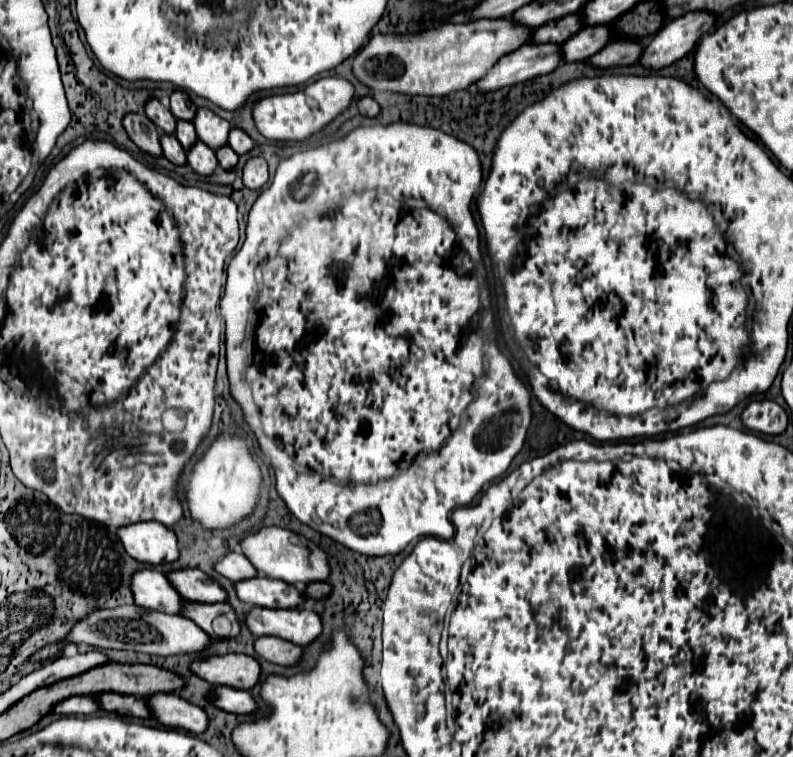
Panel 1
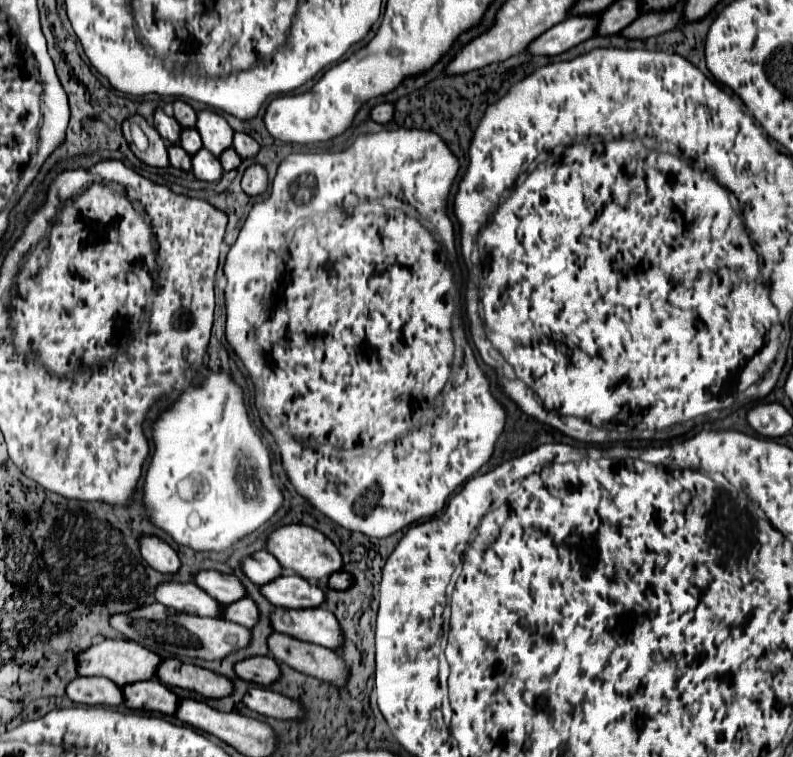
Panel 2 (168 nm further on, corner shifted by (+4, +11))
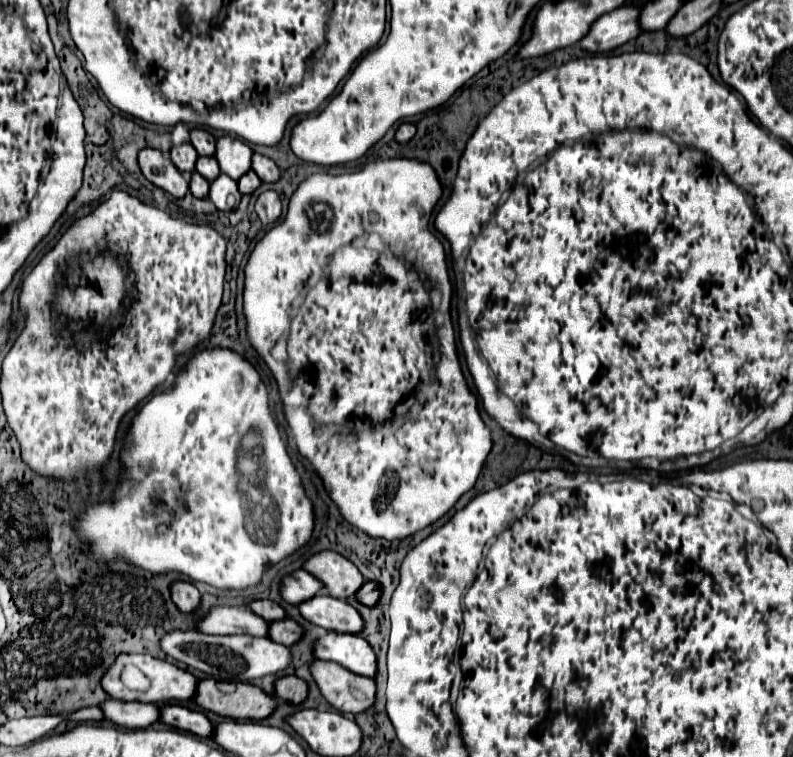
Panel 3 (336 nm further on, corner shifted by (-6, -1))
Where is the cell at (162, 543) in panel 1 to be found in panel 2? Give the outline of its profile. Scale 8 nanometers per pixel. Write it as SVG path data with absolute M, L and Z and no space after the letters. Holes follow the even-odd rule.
M142 534L142 538L138 538L138 544L142 550L142 558L146 558L146 562L154 570L158 570L162 574L172 574L180 568L176 550L162 538L158 538L154 534Z

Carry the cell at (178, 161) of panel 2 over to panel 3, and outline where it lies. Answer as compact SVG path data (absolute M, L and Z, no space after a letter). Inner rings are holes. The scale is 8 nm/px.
M198 172L192 174L192 180L190 180L190 192L196 196L196 198L206 198L208 196L208 180L202 178Z

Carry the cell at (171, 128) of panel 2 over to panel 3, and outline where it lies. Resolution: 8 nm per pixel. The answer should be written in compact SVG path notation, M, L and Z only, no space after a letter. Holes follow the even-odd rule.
M192 144L174 146L172 152L170 152L170 160L174 162L174 166L176 166L182 174L186 174L186 176L190 176L190 174L196 170L196 168L194 168L196 158L198 158L198 154L196 154L196 150L194 150Z

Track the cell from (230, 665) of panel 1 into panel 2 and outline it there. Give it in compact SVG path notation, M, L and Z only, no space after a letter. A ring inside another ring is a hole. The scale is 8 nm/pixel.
M252 656L240 660L234 664L234 672L238 678L254 682L258 686L270 686L280 676L276 660L270 656Z

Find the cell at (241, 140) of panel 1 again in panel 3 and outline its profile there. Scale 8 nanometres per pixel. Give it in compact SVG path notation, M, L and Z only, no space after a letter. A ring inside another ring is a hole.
M254 154L254 158L252 158L252 170L258 174L258 178L262 182L270 182L270 184L278 182L280 176L282 176L282 172L276 166L276 162L270 160L270 158L266 158L266 156L262 156L262 154Z

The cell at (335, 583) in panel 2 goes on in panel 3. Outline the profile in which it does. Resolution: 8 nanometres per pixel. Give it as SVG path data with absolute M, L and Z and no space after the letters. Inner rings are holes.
M366 582L360 590L358 590L358 600L364 604L364 606L374 606L378 600L380 600L380 596L382 596L382 588L380 588L380 584L376 584L376 582Z

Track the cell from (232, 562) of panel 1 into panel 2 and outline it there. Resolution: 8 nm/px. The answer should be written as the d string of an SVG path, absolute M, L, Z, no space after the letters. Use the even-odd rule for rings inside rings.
M258 550L258 552L254 552L254 556L242 558L240 568L256 586L272 582L274 578L278 578L282 574L278 560L272 554L268 554L266 550Z

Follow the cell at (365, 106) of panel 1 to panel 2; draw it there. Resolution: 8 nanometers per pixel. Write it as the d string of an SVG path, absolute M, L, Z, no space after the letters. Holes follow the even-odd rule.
M380 102L376 104L372 110L370 110L370 118L374 122L380 122L380 124L386 124L390 118L392 118L392 112L394 112L394 106L390 102Z

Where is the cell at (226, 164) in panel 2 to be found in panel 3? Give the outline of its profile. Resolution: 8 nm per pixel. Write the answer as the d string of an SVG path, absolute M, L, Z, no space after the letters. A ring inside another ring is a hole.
M250 170L248 174L244 174L244 176L238 180L238 186L240 186L240 192L242 192L242 194L252 194L252 192L260 186L260 178L256 176L254 170Z

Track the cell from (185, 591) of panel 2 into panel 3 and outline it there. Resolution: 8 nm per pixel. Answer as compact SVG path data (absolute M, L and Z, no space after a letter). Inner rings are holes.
M216 606L208 612L206 618L198 622L200 632L204 634L248 634L248 636L268 636L268 622L254 614L248 608L230 608Z

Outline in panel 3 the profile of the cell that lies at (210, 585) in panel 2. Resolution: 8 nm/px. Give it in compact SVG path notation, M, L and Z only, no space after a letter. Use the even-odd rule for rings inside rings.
M256 600L256 602L250 604L250 608L258 616L262 616L264 620L268 620L268 622L276 622L276 620L284 620L286 618L284 608L280 604L276 604L276 602L272 602L272 600Z

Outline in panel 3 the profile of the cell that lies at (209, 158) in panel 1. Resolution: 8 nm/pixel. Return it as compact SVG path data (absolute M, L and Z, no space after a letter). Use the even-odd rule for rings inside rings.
M220 174L210 184L210 200L222 212L236 210L240 204L240 198L242 198L242 194L238 192L238 184L232 178L228 178L226 174Z

